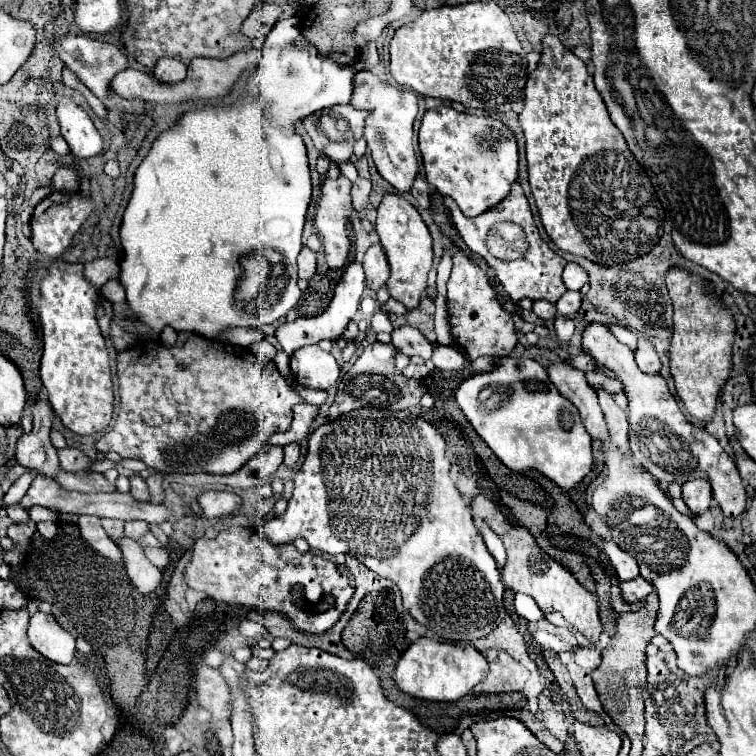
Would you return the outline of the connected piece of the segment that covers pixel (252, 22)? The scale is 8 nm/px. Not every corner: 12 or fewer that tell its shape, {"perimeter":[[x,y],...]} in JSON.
{"perimeter":[[257,3],[241,33],[263,43],[279,17],[279,5]]}

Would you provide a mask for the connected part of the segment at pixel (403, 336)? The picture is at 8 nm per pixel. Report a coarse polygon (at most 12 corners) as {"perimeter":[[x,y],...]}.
{"perimeter":[[403,325],[393,331],[397,353],[419,355],[425,361],[433,345],[415,327]]}

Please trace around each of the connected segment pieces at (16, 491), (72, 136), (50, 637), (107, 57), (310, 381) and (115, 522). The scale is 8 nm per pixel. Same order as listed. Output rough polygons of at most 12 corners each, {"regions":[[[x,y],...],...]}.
{"regions":[[[33,471],[19,477],[5,493],[5,507],[17,503],[29,489]],[[69,97],[55,109],[73,162],[99,155],[103,139]],[[35,613],[29,643],[43,657],[67,665],[75,637],[53,615]],[[87,35],[55,37],[55,53],[103,103],[123,51]],[[319,345],[291,355],[297,383],[327,390],[337,383],[340,367]],[[103,518],[105,532],[118,543],[124,535],[124,522]]]}

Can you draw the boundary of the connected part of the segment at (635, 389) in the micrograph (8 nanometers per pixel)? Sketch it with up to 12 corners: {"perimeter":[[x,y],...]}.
{"perimeter":[[607,323],[583,351],[623,383],[629,447],[661,483],[707,479],[727,517],[747,491],[733,457],[687,423]]}

